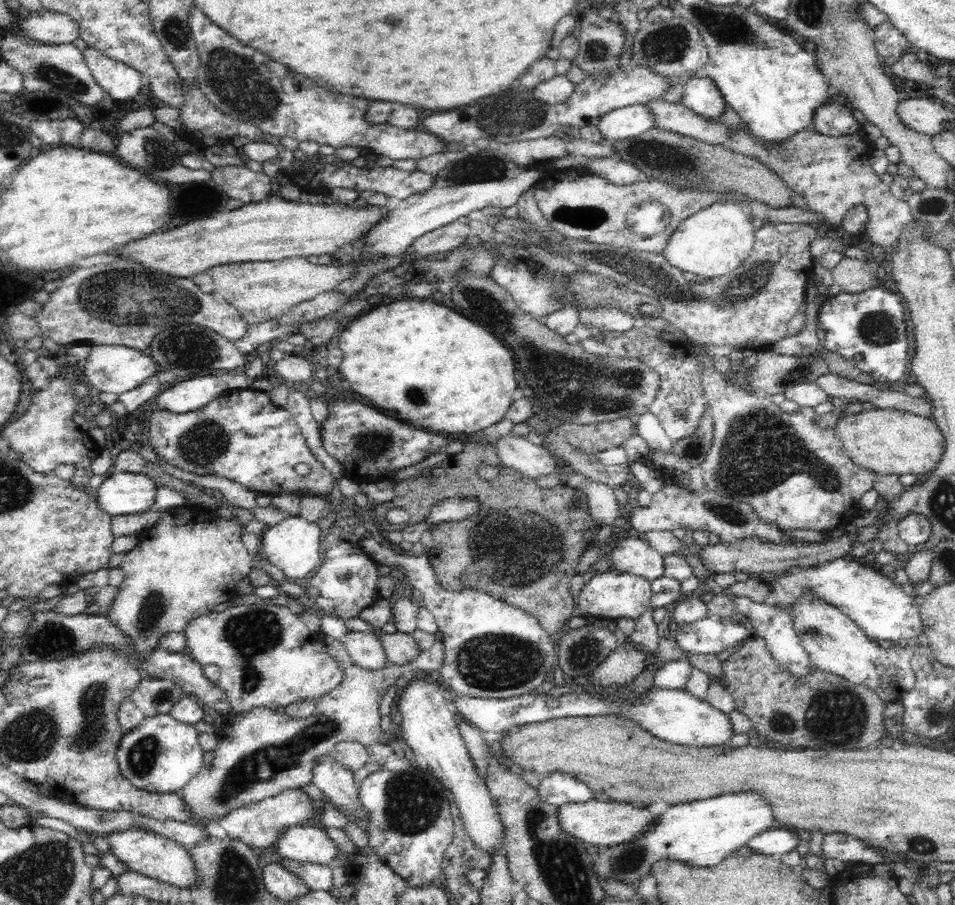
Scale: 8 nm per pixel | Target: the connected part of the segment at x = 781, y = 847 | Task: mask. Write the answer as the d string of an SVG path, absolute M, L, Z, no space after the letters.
M774 828L752 837L747 845L756 854L786 854L798 844L798 834L786 828Z

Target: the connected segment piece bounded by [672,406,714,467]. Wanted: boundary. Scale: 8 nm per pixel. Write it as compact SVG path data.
M708 406L702 415L695 433L690 433L687 437L673 442L672 452L690 462L692 467L700 466L705 459L706 453L712 446L714 436L712 413L710 413Z

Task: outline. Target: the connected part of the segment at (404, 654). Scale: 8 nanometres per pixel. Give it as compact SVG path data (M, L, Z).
M380 629L375 631L374 635L380 639L380 643L386 652L386 659L391 665L407 666L421 652L411 634L399 631L395 634L386 634Z

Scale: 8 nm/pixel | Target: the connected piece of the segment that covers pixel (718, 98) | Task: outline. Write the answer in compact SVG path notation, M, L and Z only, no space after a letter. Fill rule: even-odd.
M691 76L684 82L680 102L692 112L710 121L719 121L727 102L716 83L710 78Z

